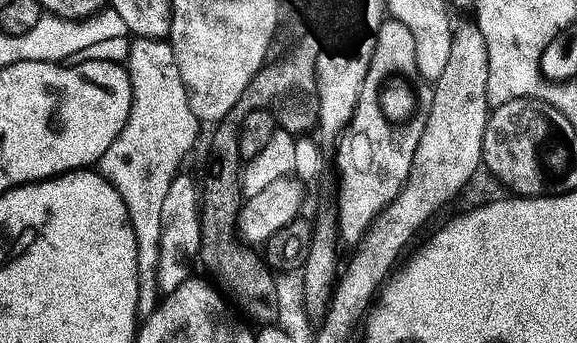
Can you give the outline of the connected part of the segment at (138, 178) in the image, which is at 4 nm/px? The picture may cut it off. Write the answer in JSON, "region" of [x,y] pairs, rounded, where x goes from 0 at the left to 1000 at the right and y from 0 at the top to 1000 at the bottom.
{"region":[[[234,111],[229,120],[218,198],[229,254],[225,347],[211,394],[205,394],[198,429],[191,429],[191,440],[184,440],[184,452],[173,466],[170,501],[201,548],[205,569],[211,569],[211,592],[218,592],[222,650],[229,659],[239,708],[239,907],[236,918],[237,927],[251,930],[267,918],[281,872],[274,819],[276,723],[281,720],[281,603],[286,601],[288,569],[293,566],[296,536],[314,501],[312,478],[324,464],[326,443],[338,429],[340,408],[347,399],[350,356],[329,318],[326,257],[315,242],[315,219],[308,204],[307,172],[296,128],[286,117]]]}

